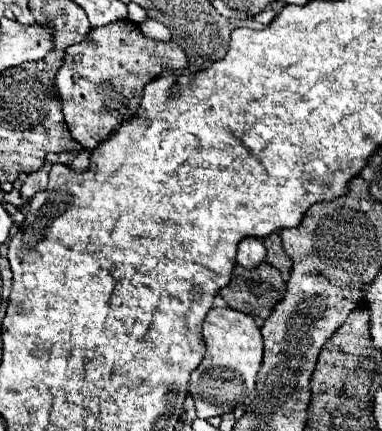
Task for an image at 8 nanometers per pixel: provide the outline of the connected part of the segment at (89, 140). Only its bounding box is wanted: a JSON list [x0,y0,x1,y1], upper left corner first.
[55,20,187,150]

